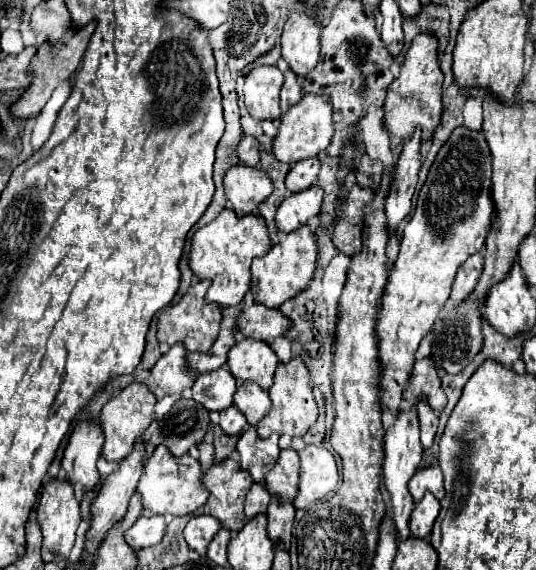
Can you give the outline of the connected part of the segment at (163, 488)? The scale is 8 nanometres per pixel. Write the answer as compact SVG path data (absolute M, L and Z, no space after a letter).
M156 446L152 456L146 462L144 474L138 482L136 492L142 498L142 508L152 512L152 514L172 514L172 516L184 516L192 514L198 508L202 508L208 500L208 490L200 482L202 472L200 472L200 462L194 460L192 456L174 456L166 446Z

